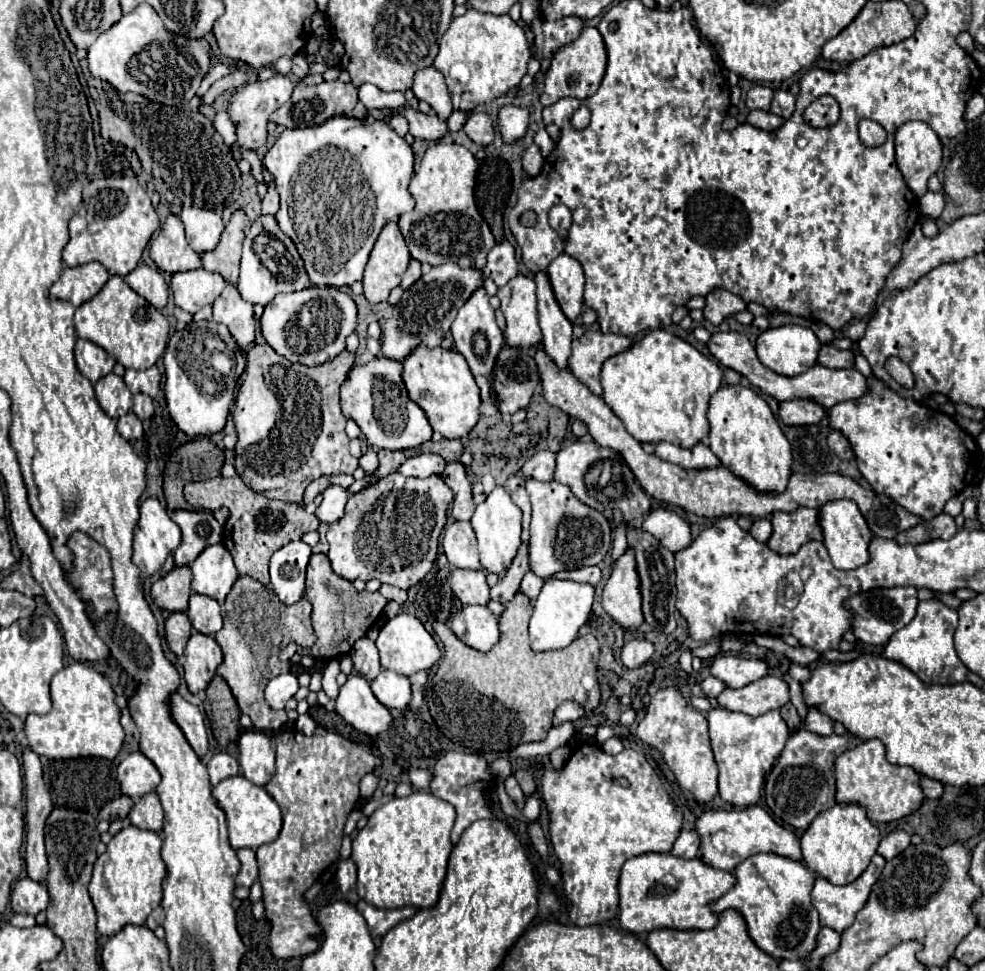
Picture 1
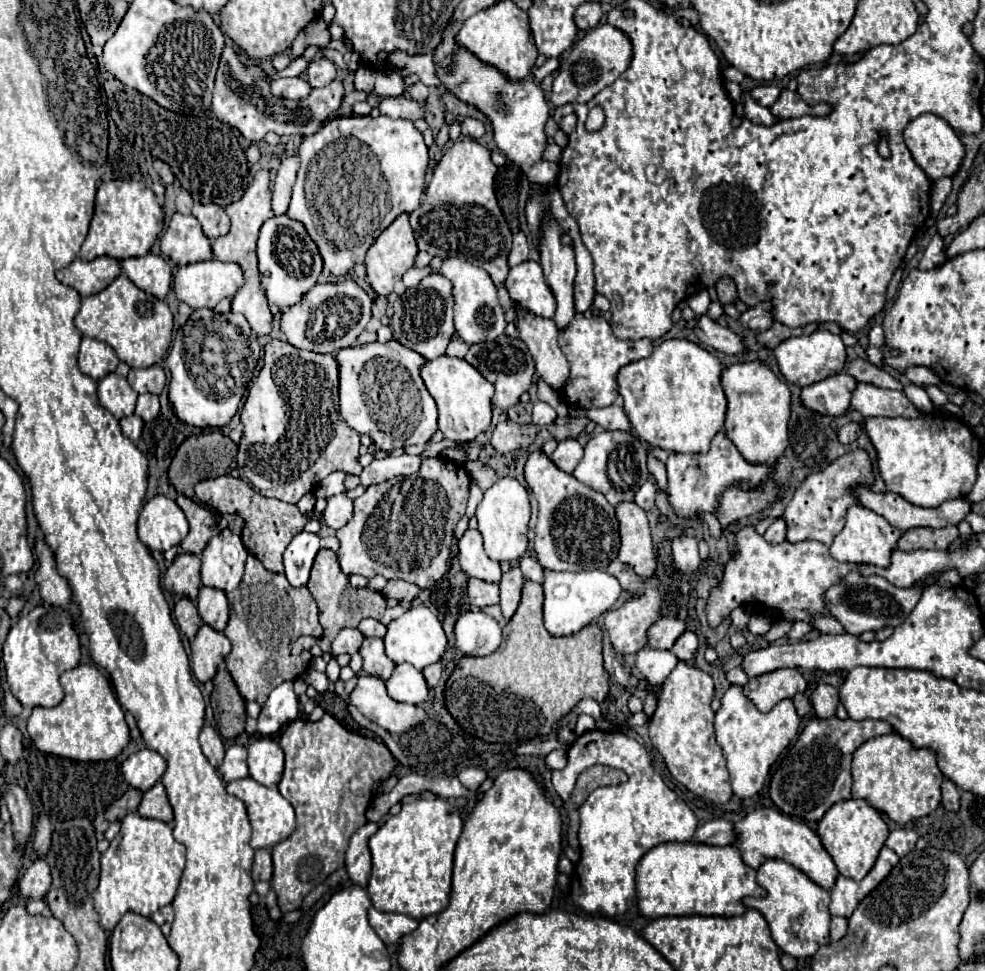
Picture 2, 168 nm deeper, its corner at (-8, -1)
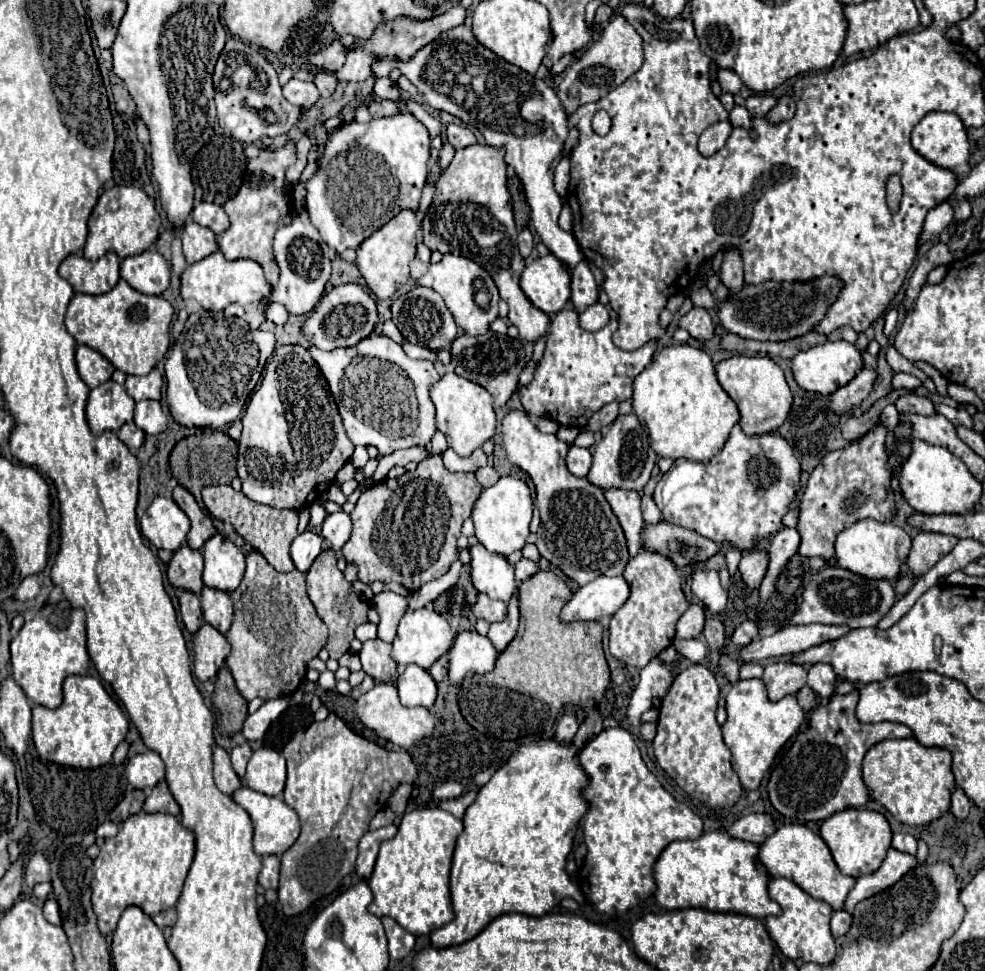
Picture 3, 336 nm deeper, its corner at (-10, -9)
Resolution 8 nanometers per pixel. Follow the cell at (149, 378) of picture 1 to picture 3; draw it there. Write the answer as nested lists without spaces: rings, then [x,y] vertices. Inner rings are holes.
[[[153,368],[145,376],[127,376],[127,380],[125,380],[127,394],[133,396],[135,402],[159,400],[161,398],[161,386],[163,386],[163,376],[159,374],[157,368]]]

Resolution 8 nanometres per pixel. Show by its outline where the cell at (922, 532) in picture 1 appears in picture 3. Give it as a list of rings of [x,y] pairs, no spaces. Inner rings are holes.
[[[919,532],[913,538],[913,546],[911,546],[911,552],[907,556],[907,566],[911,568],[911,572],[915,576],[923,576],[943,556],[947,556],[953,550],[955,544],[957,544],[955,536]]]

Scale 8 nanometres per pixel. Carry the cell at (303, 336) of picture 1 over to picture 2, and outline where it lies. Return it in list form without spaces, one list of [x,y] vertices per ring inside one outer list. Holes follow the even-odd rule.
[[[339,280],[333,284],[315,284],[299,304],[287,308],[281,318],[285,340],[297,348],[333,354],[337,348],[353,346],[355,338],[365,330],[371,318],[371,298],[353,280]]]

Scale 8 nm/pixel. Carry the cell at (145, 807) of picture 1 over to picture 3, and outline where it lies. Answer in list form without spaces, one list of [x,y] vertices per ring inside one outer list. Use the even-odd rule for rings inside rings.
[[[161,780],[149,794],[149,798],[145,800],[143,806],[145,812],[167,812],[171,816],[179,816],[179,804],[175,802],[175,798],[171,796],[165,780]]]

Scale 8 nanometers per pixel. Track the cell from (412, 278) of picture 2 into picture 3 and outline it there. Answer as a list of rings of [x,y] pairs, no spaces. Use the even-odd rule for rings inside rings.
[[[445,254],[441,262],[431,264],[427,268],[427,272],[415,280],[415,286],[427,286],[431,290],[435,290],[437,294],[441,294],[441,298],[445,300],[447,308],[451,310],[455,324],[467,334],[467,336],[483,336],[487,332],[491,332],[491,324],[499,318],[499,292],[497,286],[493,282],[493,278],[473,260],[463,258],[463,256],[453,256],[453,254]],[[459,270],[459,272],[455,272]],[[479,290],[487,290],[489,294],[489,306],[481,308],[475,302],[475,294]]]

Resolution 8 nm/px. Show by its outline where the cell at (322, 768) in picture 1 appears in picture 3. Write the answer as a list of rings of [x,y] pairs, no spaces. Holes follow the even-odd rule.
[[[335,714],[327,720],[314,721],[305,731],[300,730],[285,744],[283,756],[287,760],[287,788],[285,802],[299,814],[301,836],[281,856],[281,880],[279,880],[279,904],[285,916],[297,916],[307,910],[313,902],[331,894],[341,880],[353,872],[357,844],[369,828],[371,816],[375,816],[389,800],[393,788],[399,784],[413,784],[417,768],[407,752],[387,752],[381,746],[353,734]]]

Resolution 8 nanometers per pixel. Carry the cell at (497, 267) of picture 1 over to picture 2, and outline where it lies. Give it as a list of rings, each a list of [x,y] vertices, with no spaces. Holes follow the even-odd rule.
[[[517,232],[513,238],[513,248],[509,254],[509,266],[517,266],[529,258],[529,244],[523,232]]]

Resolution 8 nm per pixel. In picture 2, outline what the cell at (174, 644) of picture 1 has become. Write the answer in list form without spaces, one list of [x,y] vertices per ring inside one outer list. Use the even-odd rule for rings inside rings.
[[[181,596],[181,598],[177,600],[175,608],[173,608],[173,614],[175,614],[175,620],[177,620],[181,632],[183,632],[189,640],[193,640],[193,636],[195,636],[197,630],[199,630],[199,626],[203,624],[203,620],[201,620],[201,616],[199,616],[199,612],[197,612],[195,602],[191,602],[187,596]]]

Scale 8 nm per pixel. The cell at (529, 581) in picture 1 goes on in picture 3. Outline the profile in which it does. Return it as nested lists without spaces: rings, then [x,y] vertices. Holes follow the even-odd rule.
[[[521,558],[517,564],[515,564],[515,578],[517,582],[523,582],[527,578],[531,578],[535,572],[539,572],[539,566],[527,558]]]

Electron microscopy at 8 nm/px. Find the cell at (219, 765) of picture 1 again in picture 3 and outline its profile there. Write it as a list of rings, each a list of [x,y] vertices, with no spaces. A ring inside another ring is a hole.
[[[243,744],[243,746],[235,746],[233,750],[231,750],[231,764],[233,764],[233,770],[235,770],[235,774],[243,780],[245,778],[245,768],[247,768],[247,762],[249,762],[249,758],[251,758],[251,748],[249,748],[249,744]]]

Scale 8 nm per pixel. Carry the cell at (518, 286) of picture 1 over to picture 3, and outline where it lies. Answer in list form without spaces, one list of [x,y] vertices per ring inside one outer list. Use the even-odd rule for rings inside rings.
[[[553,254],[527,264],[519,278],[523,294],[535,308],[547,314],[557,312],[567,304],[567,300],[571,298],[569,282],[569,272]]]

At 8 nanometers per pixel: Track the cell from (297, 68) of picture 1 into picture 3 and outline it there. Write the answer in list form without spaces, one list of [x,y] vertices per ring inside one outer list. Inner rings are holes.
[[[317,72],[313,82],[315,82],[315,86],[317,86],[317,90],[323,98],[329,98],[335,92],[335,86],[337,86],[335,74],[329,74],[329,72]]]

